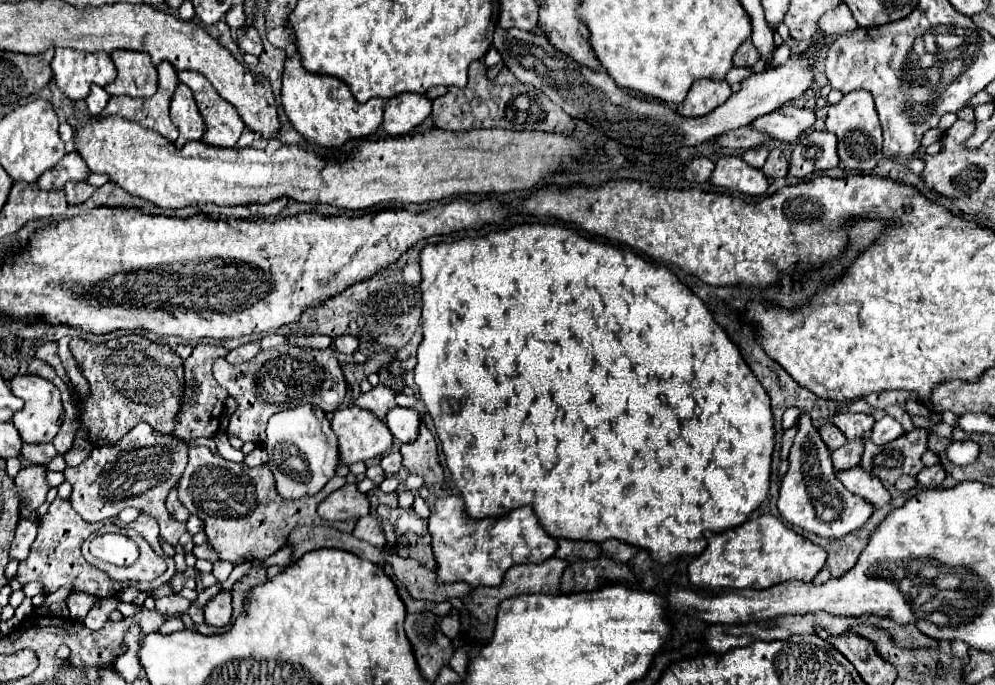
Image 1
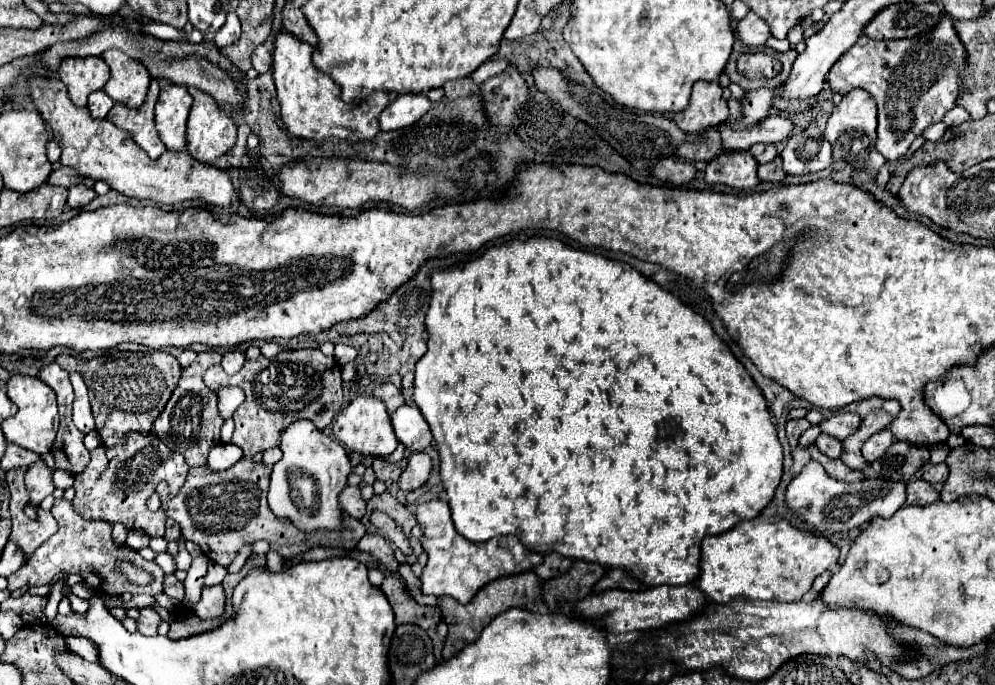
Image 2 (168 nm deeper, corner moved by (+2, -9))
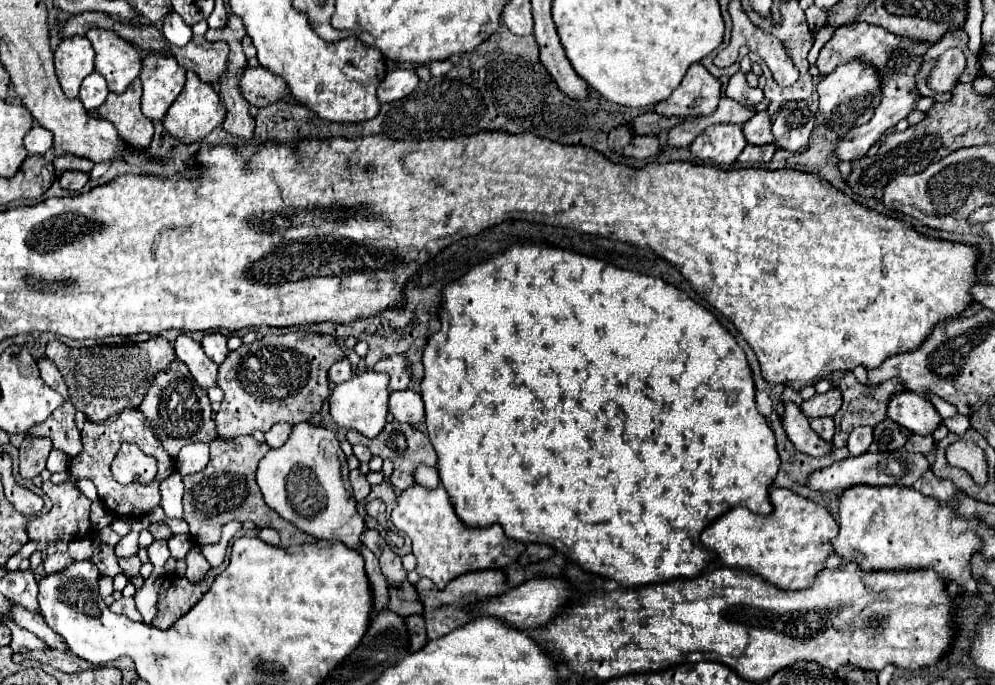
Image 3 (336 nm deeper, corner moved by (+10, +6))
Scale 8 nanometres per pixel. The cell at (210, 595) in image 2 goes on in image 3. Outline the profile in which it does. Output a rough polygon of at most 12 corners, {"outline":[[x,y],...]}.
{"outline":[[194,546],[186,556],[186,578],[198,584],[206,578],[210,564]]}

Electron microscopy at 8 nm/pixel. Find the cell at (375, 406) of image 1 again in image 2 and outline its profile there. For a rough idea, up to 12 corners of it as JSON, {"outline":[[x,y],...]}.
{"outline":[[392,383],[376,385],[372,395],[386,403],[388,413],[404,405],[402,391]]}

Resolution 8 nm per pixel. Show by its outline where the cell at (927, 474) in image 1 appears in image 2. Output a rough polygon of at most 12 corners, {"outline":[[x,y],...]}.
{"outline":[[924,463],[914,475],[928,483],[948,477],[946,463]]}

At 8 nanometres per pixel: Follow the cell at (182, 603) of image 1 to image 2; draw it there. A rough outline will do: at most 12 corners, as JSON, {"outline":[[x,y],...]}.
{"outline":[[140,609],[138,633],[156,635],[158,613]]}

